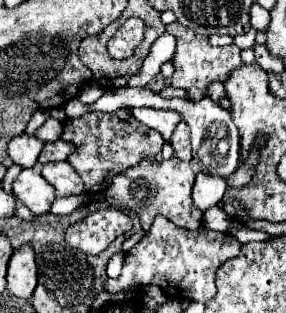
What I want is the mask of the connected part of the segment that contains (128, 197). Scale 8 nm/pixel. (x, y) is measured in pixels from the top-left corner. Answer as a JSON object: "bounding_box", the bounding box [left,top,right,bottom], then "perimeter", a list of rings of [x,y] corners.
{"bounding_box":[105,157,203,231],"perimeter":[[[175,157],[169,161],[141,161],[113,177],[109,189],[105,191],[105,195],[107,195],[105,199],[111,207],[135,213],[141,221],[143,231],[149,231],[149,227],[157,215],[165,215],[179,227],[197,229],[201,225],[203,215],[191,203],[193,183],[195,183],[195,171],[185,161],[179,161]]]}

